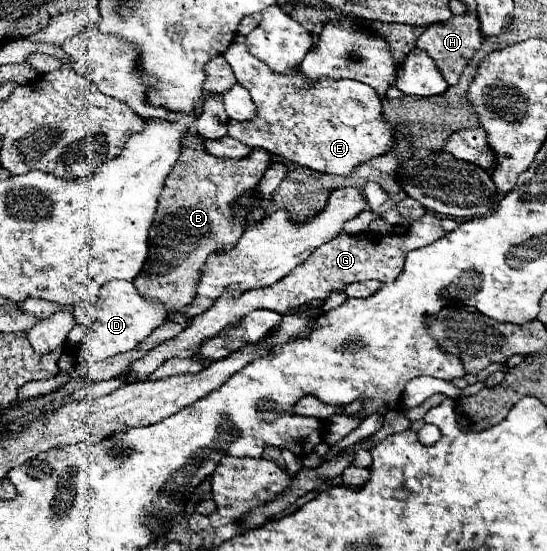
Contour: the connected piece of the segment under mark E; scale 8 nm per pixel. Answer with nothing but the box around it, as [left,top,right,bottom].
[222,34,394,178]

